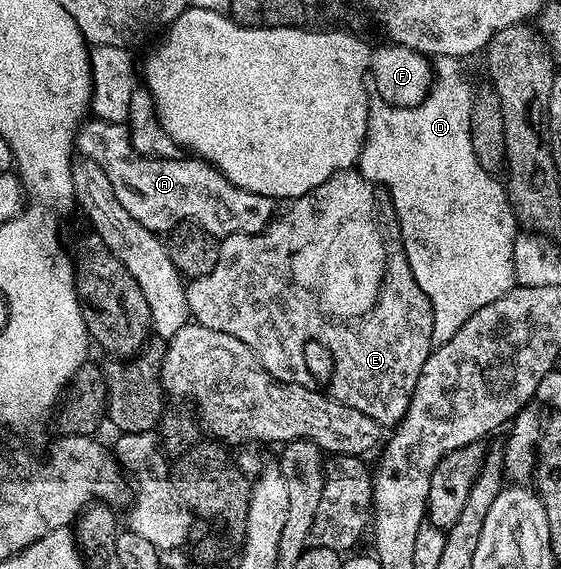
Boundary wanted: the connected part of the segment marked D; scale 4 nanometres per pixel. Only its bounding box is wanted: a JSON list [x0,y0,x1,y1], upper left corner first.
[357,56,517,344]

